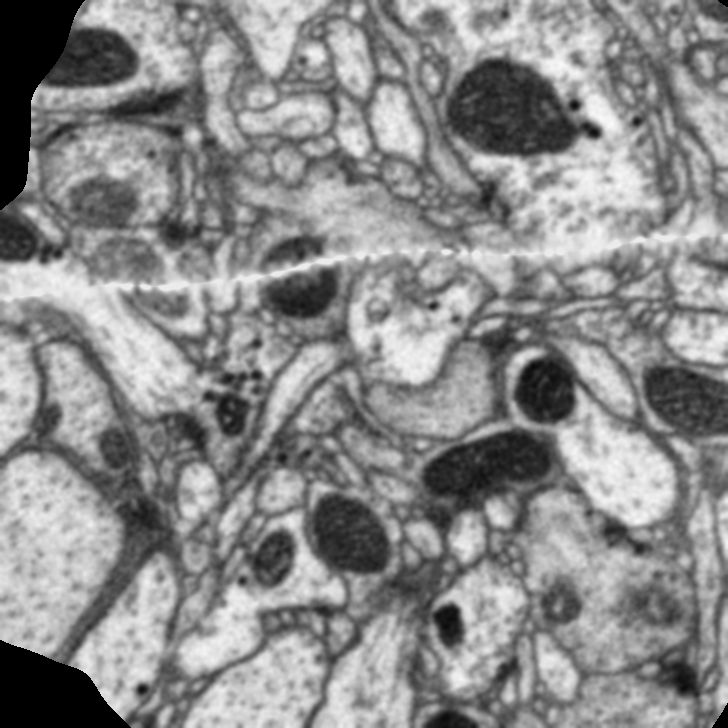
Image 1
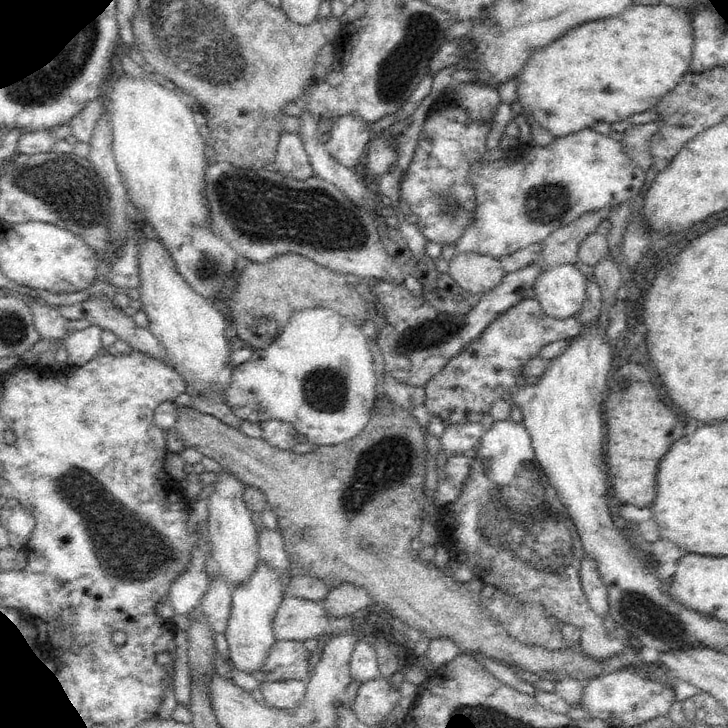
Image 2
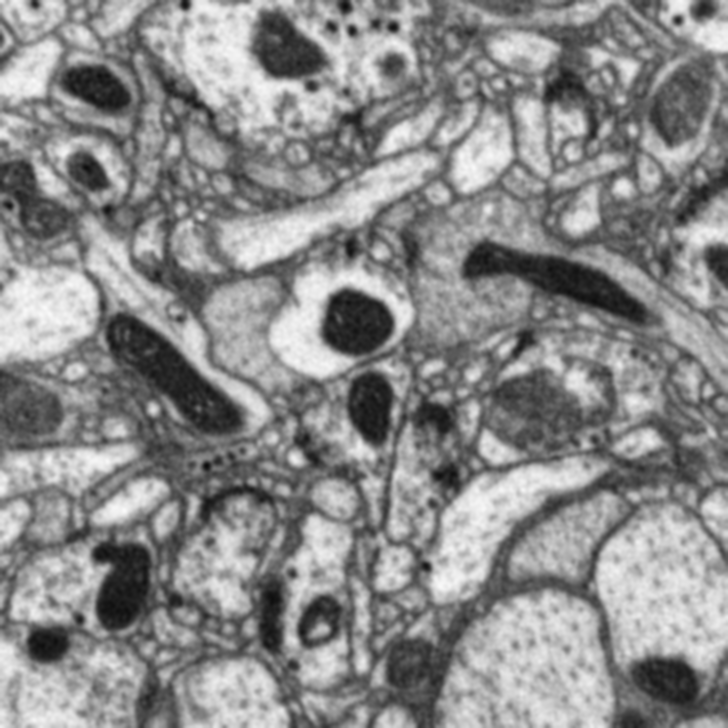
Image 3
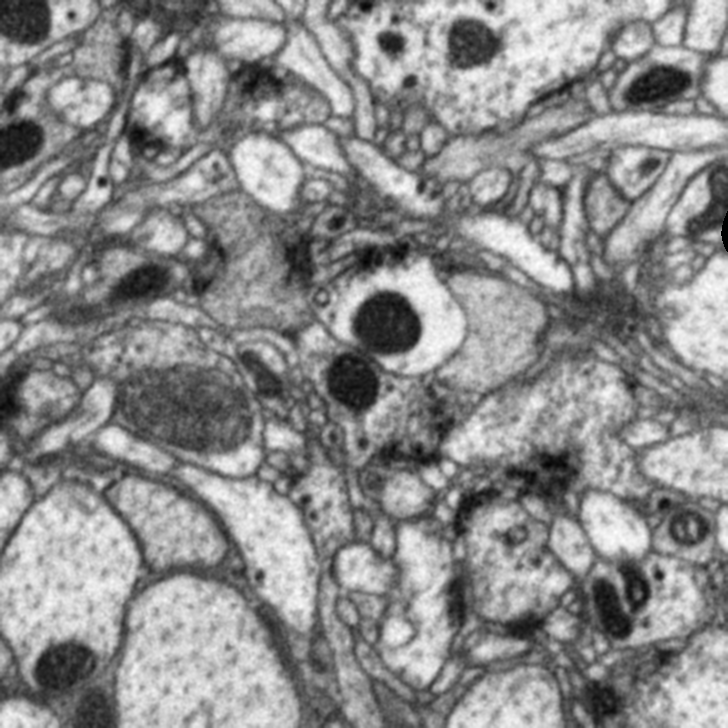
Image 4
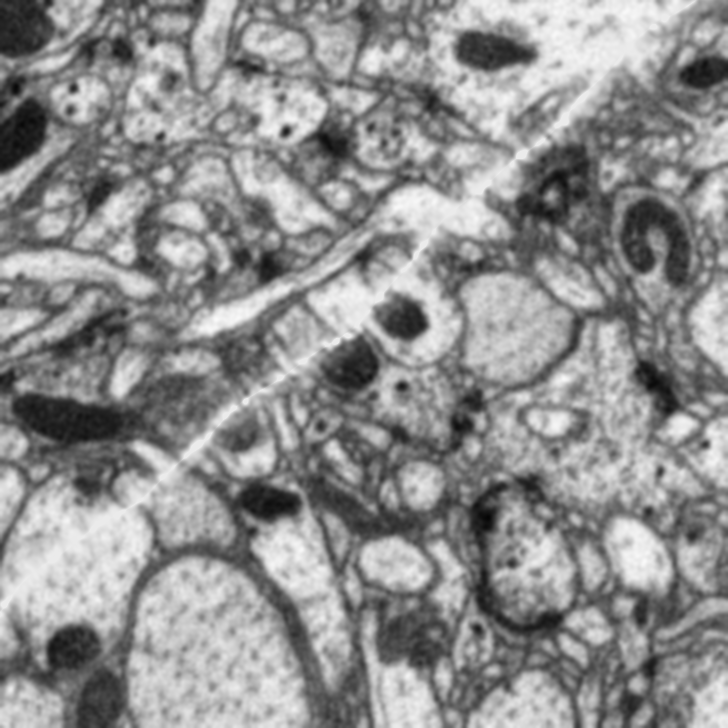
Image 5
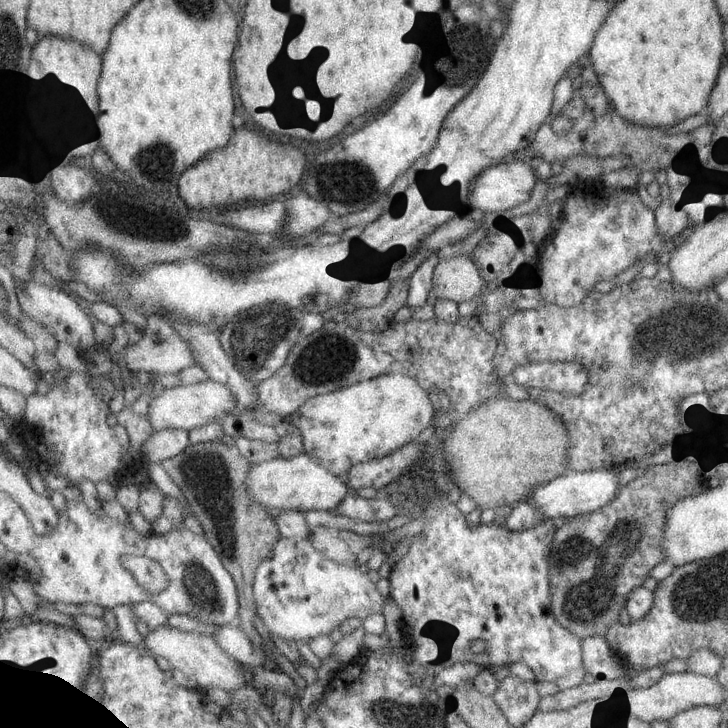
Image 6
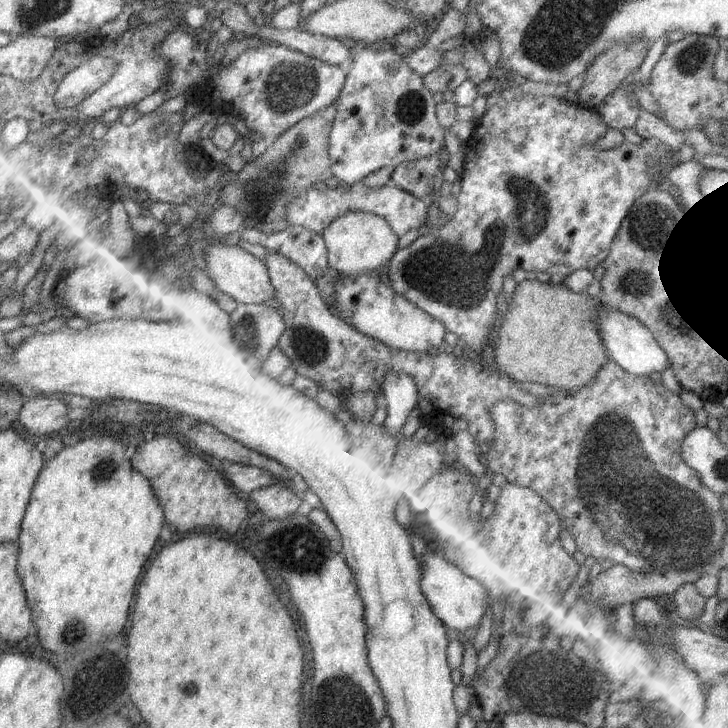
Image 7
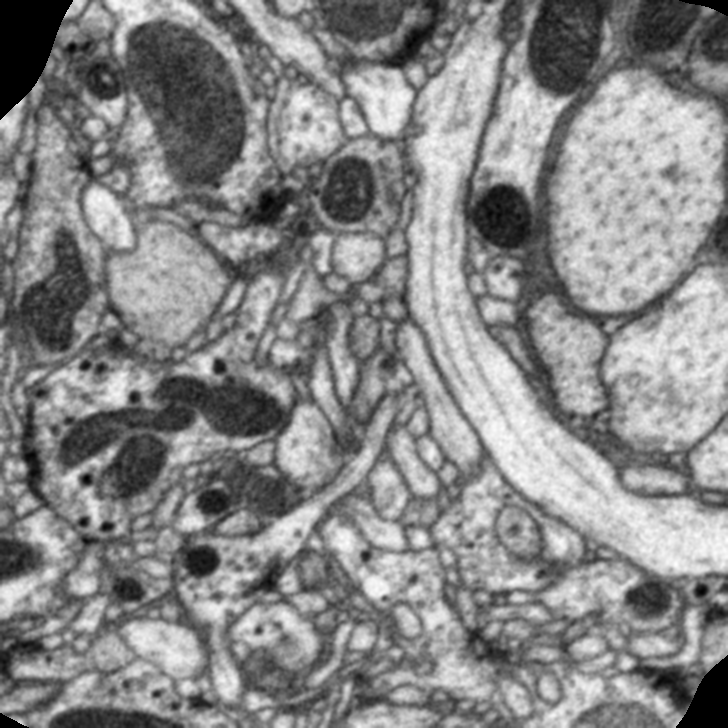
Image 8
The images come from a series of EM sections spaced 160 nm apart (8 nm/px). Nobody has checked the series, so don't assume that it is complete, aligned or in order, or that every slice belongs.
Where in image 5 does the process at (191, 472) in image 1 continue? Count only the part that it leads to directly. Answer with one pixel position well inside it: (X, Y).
(390, 562)

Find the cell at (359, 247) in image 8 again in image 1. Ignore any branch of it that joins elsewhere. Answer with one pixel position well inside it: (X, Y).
(282, 489)

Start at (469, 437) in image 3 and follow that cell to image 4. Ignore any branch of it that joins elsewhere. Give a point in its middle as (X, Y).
(279, 437)

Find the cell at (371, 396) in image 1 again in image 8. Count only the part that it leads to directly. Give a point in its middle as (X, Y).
(171, 284)

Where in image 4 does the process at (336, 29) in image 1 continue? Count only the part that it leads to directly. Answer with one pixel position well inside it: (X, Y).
(266, 169)

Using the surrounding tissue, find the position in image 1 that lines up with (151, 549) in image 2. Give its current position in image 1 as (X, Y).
(488, 114)

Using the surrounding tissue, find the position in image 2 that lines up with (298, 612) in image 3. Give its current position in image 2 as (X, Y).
(535, 173)

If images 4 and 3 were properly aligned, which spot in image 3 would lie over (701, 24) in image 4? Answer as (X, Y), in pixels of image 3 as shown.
(26, 24)

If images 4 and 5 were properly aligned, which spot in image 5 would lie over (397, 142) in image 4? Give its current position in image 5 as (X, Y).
(391, 147)

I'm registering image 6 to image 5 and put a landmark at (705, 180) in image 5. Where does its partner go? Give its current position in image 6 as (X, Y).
(607, 655)

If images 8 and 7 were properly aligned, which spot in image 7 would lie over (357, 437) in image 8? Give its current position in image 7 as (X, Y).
(330, 292)

